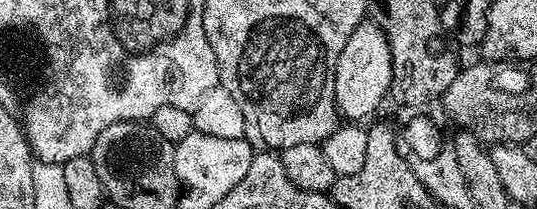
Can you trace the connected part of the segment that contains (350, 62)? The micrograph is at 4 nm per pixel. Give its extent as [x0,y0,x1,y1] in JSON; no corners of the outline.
[335,22,393,122]

